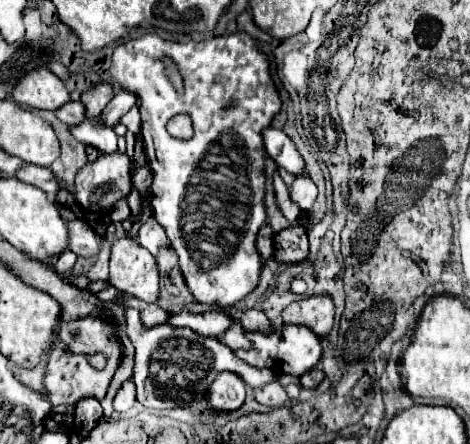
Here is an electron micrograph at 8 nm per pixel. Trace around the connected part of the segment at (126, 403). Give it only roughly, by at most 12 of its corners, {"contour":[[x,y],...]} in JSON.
{"contour":[[126,380],[114,398],[114,410],[126,412],[136,402],[136,386]]}

